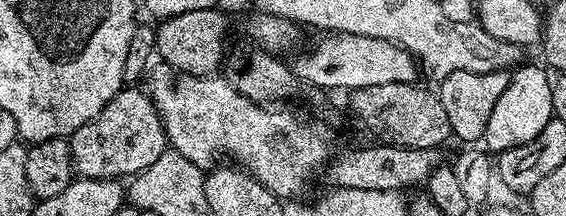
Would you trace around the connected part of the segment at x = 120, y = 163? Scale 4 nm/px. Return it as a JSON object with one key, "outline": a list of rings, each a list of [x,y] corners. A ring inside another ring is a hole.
{"outline":[[[123,87],[120,89],[105,104],[103,111],[99,111],[99,115],[95,115],[95,119],[83,123],[83,127],[74,131],[68,138],[68,142],[69,154],[73,157],[76,176],[78,178],[90,177],[96,181],[132,178],[147,167],[151,167],[151,163],[155,163],[155,159],[159,159],[159,155],[163,155],[167,151],[165,128],[161,122],[161,117],[157,114],[157,109],[148,93],[141,87]]]}

